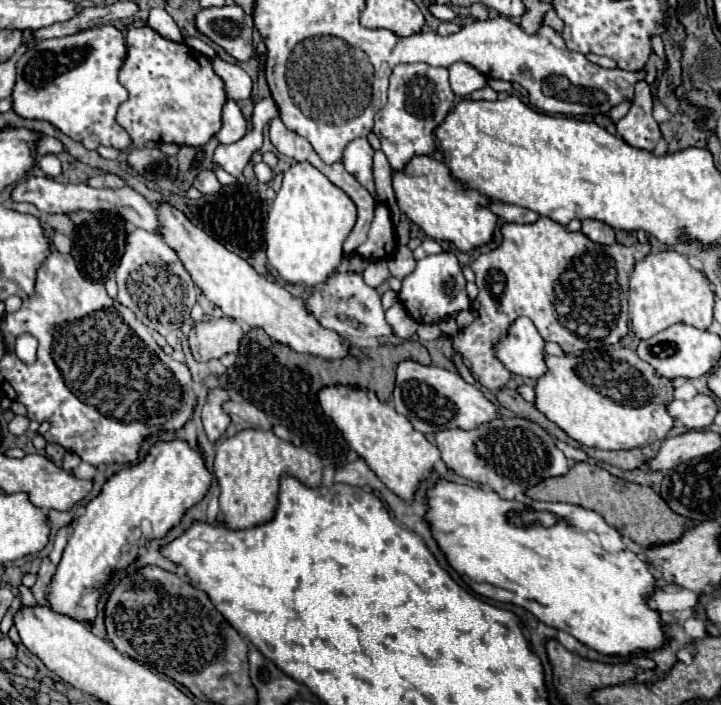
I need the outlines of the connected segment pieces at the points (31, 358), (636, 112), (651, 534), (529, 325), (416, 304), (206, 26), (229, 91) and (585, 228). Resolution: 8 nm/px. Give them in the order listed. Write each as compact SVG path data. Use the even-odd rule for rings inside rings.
M20 335L16 339L16 357L22 363L26 363L26 365L34 363L36 361L36 349L38 349L38 341L30 335Z
M646 81L636 85L636 97L630 111L616 123L618 135L636 149L652 151L662 139L660 127L652 117L652 93Z
M576 463L570 467L570 471L562 477L550 477L542 481L540 485L526 491L528 497L536 501L562 501L580 505L584 509L592 509L600 513L612 527L616 527L622 537L642 545L644 549L650 549L654 545L666 545L670 541L678 541L682 533L694 527L694 523L678 513L674 513L658 493L654 493L646 485L630 483L624 479L614 477L604 467L598 467L594 463Z
M520 317L508 337L496 345L498 359L514 373L526 379L540 379L546 373L546 341L528 317Z
M454 253L426 255L416 263L416 269L402 281L400 303L418 323L438 323L454 311L470 309L470 299L466 295L466 279L462 267Z
M238 5L202 9L194 17L196 29L224 47L234 59L248 61L254 55L252 29L254 21Z
M218 57L212 59L212 65L214 65L214 71L226 83L226 95L230 99L252 99L252 79L242 67L230 65Z
M592 219L582 221L582 233L584 233L586 237L590 237L590 241L600 243L600 245L612 245L612 243L616 243L616 239L614 239L614 229L608 227L608 225L602 223L602 221L592 221Z

